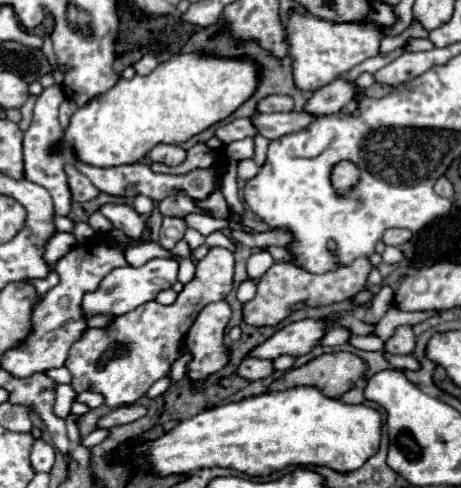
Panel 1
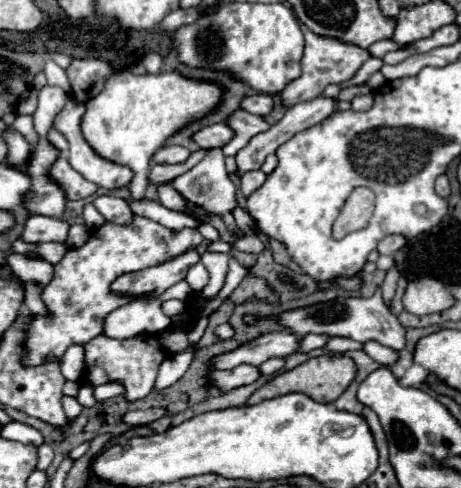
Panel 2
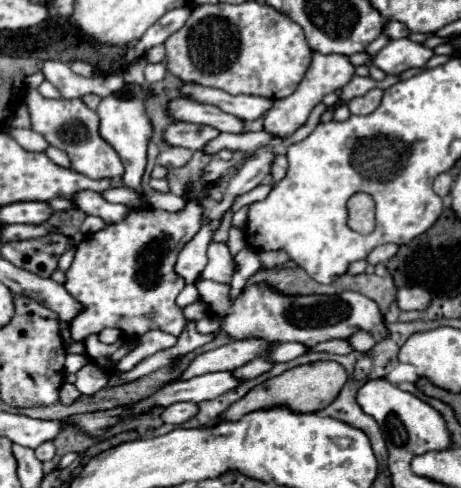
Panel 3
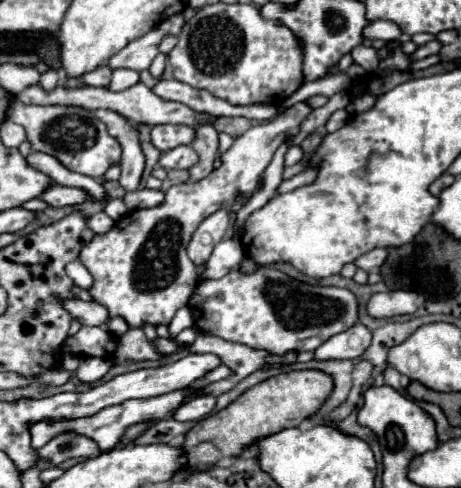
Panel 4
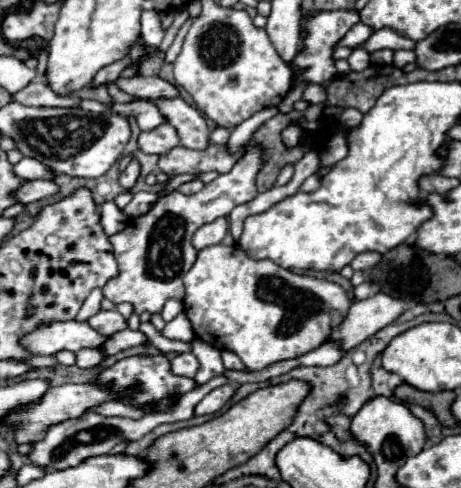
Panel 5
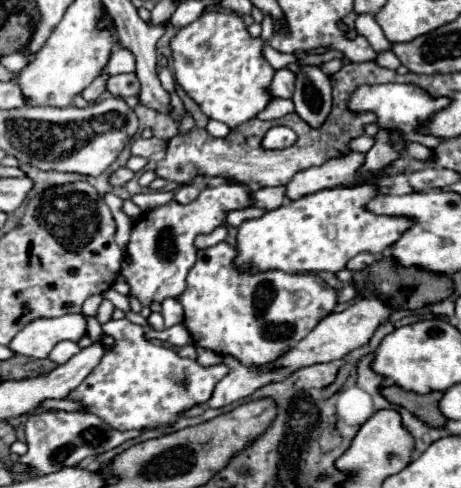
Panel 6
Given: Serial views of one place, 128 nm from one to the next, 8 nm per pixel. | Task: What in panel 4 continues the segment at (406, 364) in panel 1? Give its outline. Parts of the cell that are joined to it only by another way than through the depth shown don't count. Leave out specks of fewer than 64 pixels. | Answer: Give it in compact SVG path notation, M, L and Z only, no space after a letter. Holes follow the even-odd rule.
M354 324L346 332L336 334L330 340L326 340L314 352L314 358L316 360L344 360L344 358L354 360L364 354L370 342L372 342L372 332L362 324Z

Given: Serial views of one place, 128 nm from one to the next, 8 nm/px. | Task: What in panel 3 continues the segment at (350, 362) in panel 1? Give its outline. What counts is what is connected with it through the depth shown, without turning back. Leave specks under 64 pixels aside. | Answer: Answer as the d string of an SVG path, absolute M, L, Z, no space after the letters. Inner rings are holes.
M312 362L312 364L302 364L292 370L286 370L284 374L270 378L256 388L252 388L244 398L234 402L220 418L222 420L238 420L240 416L254 412L256 408L272 408L276 404L284 404L292 408L294 412L322 412L326 406L332 404L332 400L338 396L342 386L346 384L348 374L344 366L338 362Z

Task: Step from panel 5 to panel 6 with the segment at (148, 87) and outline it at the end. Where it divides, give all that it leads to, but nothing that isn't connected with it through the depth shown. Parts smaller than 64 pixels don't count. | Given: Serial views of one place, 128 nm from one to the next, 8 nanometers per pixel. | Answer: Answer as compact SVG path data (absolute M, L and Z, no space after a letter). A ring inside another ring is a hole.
M118 74L118 76L110 76L108 80L108 92L112 96L136 96L140 92L140 82L136 80L134 74Z

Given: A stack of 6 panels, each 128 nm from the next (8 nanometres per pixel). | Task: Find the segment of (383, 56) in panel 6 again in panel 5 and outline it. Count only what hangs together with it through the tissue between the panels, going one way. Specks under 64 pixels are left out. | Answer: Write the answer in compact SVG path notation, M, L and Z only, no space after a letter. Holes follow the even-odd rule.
M398 50L398 52L394 52L394 66L398 66L398 68L404 68L406 64L410 64L414 60L416 60L416 54L412 50Z

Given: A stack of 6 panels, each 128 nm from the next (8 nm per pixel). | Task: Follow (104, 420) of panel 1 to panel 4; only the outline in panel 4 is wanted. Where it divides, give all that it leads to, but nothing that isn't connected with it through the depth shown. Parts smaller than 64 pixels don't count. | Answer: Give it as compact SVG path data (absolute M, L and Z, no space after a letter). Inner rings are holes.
M200 396L200 398L194 398L194 400L182 404L178 410L174 410L172 418L178 422L188 422L188 420L198 422L212 412L214 404L216 404L216 396Z

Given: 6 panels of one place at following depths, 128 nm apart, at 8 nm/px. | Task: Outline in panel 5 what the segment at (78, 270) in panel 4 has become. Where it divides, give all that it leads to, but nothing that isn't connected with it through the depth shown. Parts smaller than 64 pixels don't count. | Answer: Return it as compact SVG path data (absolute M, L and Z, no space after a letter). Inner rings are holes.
M94 288L92 292L90 292L90 296L86 298L86 302L82 304L82 308L80 308L80 312L76 314L76 322L86 322L92 314L96 314L98 310L100 310L100 300L102 300L102 290L100 288Z

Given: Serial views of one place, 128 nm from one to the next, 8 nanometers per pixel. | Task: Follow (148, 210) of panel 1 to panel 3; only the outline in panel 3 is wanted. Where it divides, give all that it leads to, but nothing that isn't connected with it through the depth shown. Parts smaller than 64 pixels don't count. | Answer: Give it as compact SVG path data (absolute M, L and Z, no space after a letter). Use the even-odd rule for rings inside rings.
M126 84L122 90L106 96L100 100L96 112L100 116L100 136L118 152L126 166L126 178L124 184L132 190L140 188L144 168L147 165L148 142L152 138L152 122L146 112L146 102L154 96L154 92L148 86L138 86L138 84Z

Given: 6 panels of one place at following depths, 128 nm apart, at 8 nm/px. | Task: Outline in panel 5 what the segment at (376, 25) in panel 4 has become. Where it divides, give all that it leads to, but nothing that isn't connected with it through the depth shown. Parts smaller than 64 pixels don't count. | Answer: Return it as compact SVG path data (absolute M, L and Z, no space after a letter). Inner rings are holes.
M358 22L352 26L352 32L348 32L348 36L344 36L344 40L340 40L340 46L350 46L350 48L356 48L360 44L364 44L370 36L374 34L374 28Z

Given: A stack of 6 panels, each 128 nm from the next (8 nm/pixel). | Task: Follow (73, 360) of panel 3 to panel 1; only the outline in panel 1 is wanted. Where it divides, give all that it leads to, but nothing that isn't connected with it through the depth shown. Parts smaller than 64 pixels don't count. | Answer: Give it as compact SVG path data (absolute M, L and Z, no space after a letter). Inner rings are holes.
M62 366L62 368L52 368L52 370L44 370L44 374L56 384L56 386L60 386L60 384L70 384L70 380L72 380L72 376L70 376L70 372Z

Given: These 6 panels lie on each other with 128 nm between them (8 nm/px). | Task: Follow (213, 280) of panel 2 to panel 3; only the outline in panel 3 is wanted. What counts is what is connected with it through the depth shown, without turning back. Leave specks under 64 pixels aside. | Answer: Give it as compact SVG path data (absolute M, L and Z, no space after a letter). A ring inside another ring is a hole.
M212 242L208 246L208 264L202 276L220 284L230 284L232 274L234 274L234 260L228 252L228 246Z

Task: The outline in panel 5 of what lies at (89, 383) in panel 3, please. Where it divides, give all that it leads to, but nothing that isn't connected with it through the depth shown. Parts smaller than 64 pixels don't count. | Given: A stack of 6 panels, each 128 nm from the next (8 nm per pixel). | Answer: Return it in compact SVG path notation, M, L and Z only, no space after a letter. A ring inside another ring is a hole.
M80 350L76 354L76 364L80 368L94 368L104 360L104 354L100 350Z

